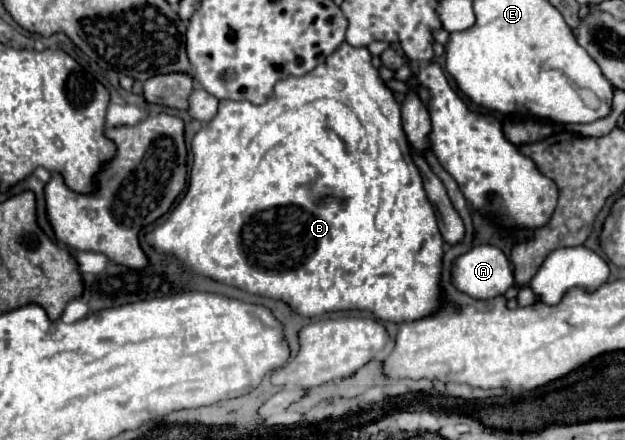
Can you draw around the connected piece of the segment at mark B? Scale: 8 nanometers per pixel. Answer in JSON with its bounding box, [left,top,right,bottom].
[146,42,444,322]

